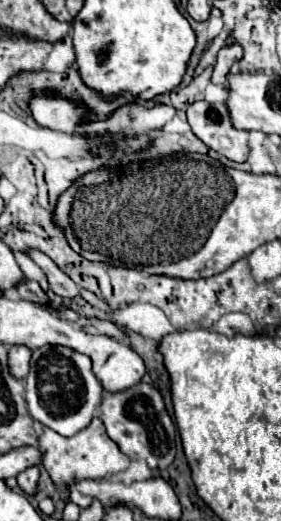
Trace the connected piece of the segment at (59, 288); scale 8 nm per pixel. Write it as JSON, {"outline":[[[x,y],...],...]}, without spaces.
{"outline":[[[28,251],[28,255],[42,267],[42,271],[44,271],[46,277],[48,277],[50,289],[52,289],[56,295],[68,297],[68,299],[78,297],[78,285],[76,285],[48,255],[42,255],[40,251]]]}

